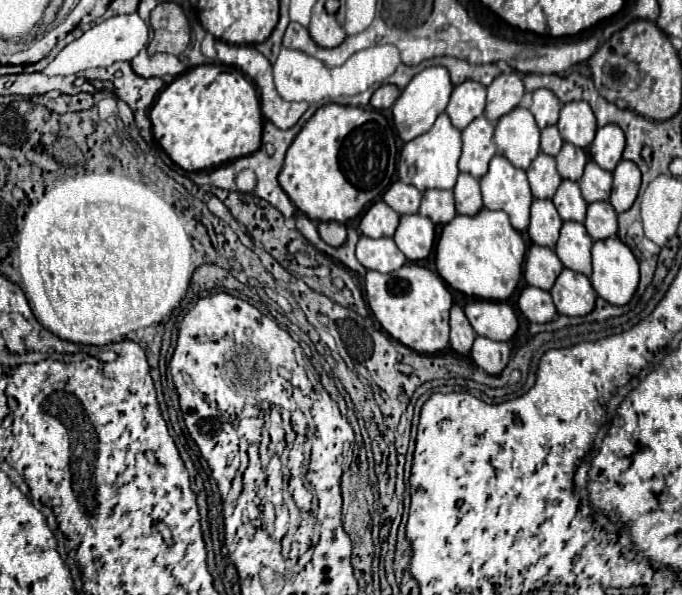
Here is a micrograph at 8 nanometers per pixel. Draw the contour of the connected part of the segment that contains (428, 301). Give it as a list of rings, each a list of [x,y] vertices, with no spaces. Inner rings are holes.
[[[405,264],[401,270],[381,274],[367,272],[365,296],[379,326],[397,342],[419,354],[437,354],[449,346],[449,312],[453,298],[445,282],[429,268],[419,264]]]

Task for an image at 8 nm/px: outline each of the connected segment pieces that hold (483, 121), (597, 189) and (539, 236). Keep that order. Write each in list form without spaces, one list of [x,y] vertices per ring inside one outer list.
[[[485,116],[475,118],[463,130],[463,154],[459,160],[461,172],[467,172],[475,178],[483,178],[487,174],[489,160],[495,156],[493,132],[495,124],[489,122]]]
[[[589,160],[585,166],[585,174],[579,180],[579,188],[585,202],[607,202],[611,196],[611,182],[613,174],[601,170],[593,160]]]
[[[533,200],[531,206],[531,224],[529,224],[529,236],[535,244],[553,248],[559,238],[563,220],[559,218],[559,212],[555,210],[551,200]]]

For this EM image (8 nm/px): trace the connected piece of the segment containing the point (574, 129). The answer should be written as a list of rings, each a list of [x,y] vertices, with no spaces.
[[[585,100],[569,102],[561,108],[561,116],[557,122],[561,138],[577,148],[587,148],[597,132],[595,114]]]

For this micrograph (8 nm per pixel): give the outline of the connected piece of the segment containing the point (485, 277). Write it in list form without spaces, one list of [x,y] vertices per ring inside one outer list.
[[[483,208],[475,216],[457,214],[443,226],[435,266],[439,276],[455,290],[483,298],[483,300],[507,300],[521,278],[521,266],[525,260],[525,242],[521,234],[511,226],[509,216],[501,210]]]

